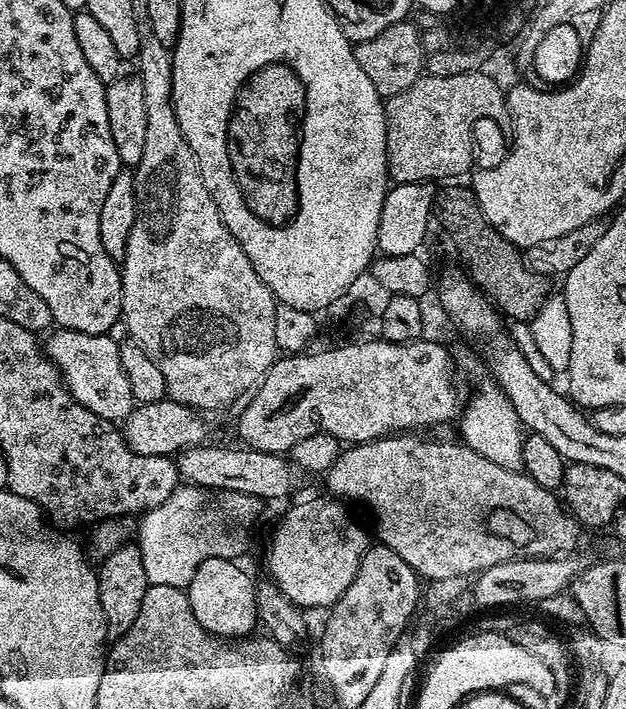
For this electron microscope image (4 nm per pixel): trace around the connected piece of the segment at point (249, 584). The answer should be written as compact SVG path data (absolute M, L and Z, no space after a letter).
M221 556L210 558L198 566L194 578L186 589L188 602L194 618L209 635L217 638L248 638L257 627L256 587L236 560L227 560Z

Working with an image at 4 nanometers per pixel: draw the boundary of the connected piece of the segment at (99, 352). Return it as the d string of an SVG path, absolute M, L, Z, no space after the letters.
M57 327L52 334L48 348L46 344L46 356L52 361L68 393L105 422L125 420L132 413L134 401L130 382L126 382L126 370L122 370L120 345L107 334L82 334L62 327Z

